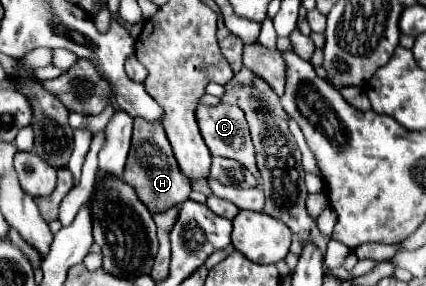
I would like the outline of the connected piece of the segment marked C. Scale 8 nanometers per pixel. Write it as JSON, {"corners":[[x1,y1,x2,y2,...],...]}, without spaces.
{"corners":[[217,104,217,106,197,106,195,110,197,126,201,130,201,136,211,152,211,156,221,156,221,158,233,158,241,162,243,166,249,166,253,174,257,174,257,162,255,162,255,152,253,152,253,142,249,134,249,126,245,122,245,114,239,106,227,106,227,104]]}

